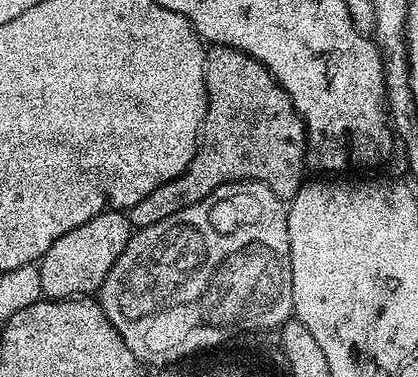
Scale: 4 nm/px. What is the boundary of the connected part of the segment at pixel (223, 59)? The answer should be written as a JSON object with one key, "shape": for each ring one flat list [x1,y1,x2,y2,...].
{"shape":[[215,45,206,55,206,114,202,124,202,135,198,138,198,150,179,177,156,187,149,195,144,195,128,211,130,224,134,229,152,227,192,203,200,203,221,185,232,181,263,181,274,194,283,199,295,197,304,184,302,169,306,165,306,128,302,118,294,109,292,99,278,86,278,80,256,59,232,47]]}

